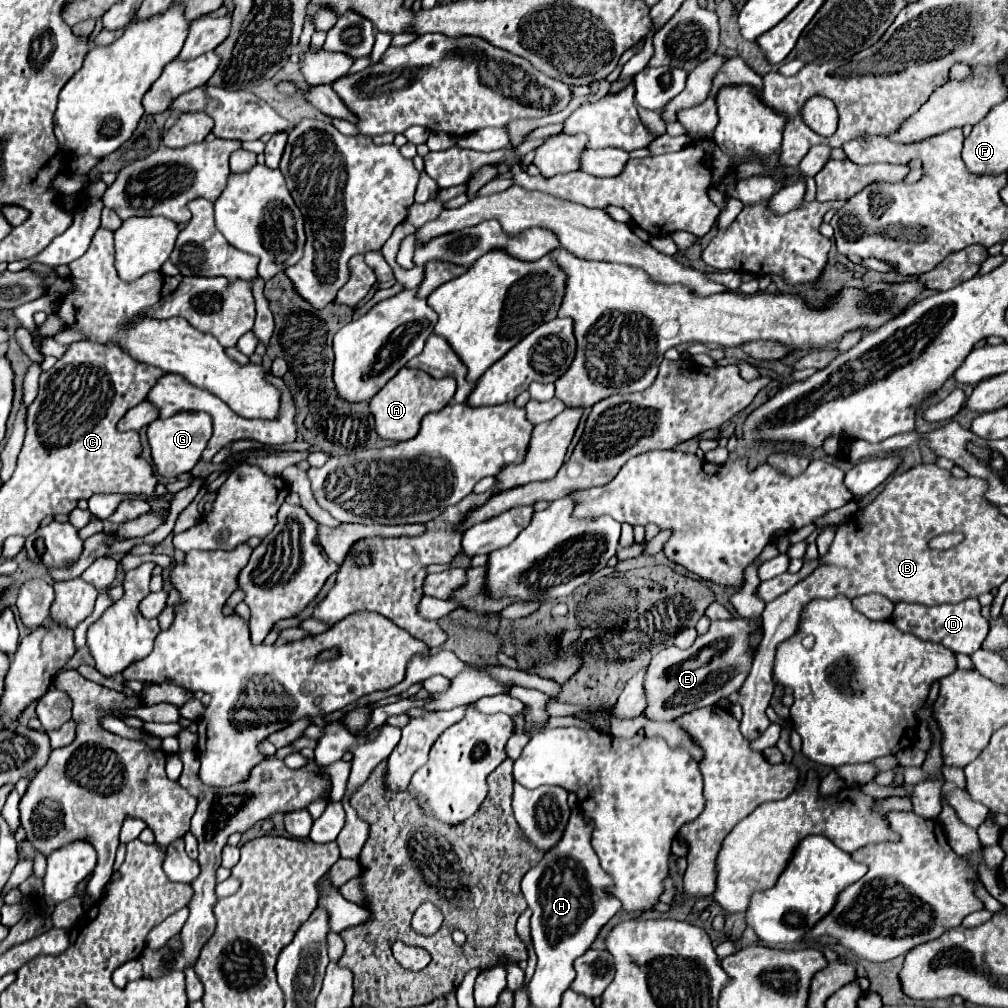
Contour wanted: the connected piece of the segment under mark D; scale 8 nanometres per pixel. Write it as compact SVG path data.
M968 598L958 604L940 604L940 606L926 606L926 604L908 604L898 602L892 612L892 624L908 634L918 636L920 640L928 640L934 644L942 644L944 648L950 648L952 652L970 654L976 652L982 642L988 636L988 620L980 614L980 602L978 598Z

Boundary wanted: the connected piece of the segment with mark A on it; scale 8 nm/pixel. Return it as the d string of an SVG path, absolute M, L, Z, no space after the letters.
M402 368L388 384L370 400L370 412L374 416L374 428L380 438L392 442L404 442L418 434L422 416L444 408L456 392L456 380L452 376L446 378L432 378L422 370Z

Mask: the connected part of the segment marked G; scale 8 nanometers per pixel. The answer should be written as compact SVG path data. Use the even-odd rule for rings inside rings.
M178 412L170 418L154 420L148 426L146 436L156 470L166 478L176 478L198 464L200 454L212 436L212 420L206 412Z

